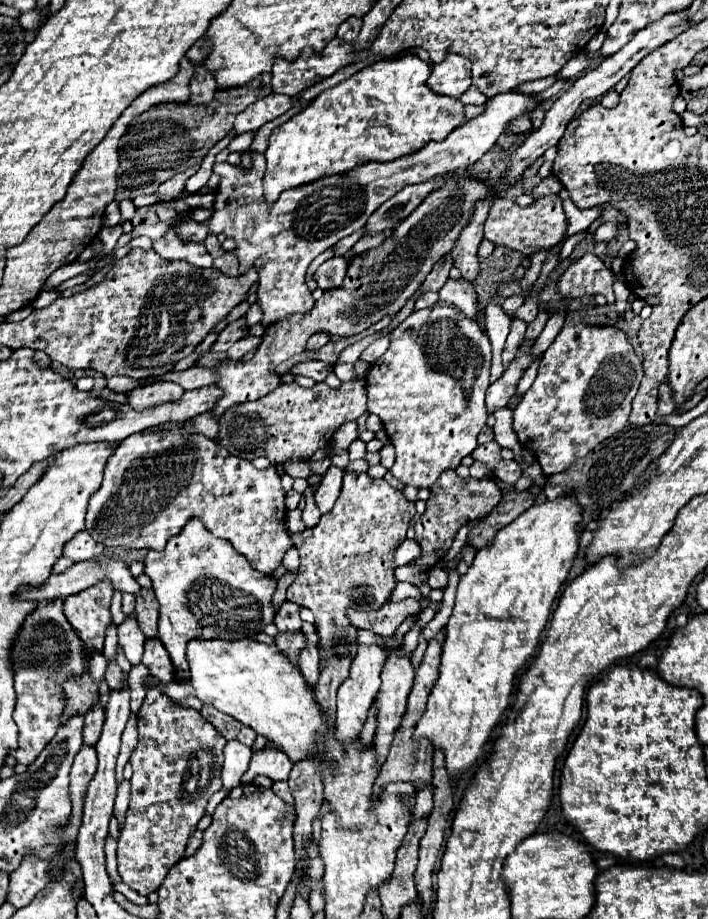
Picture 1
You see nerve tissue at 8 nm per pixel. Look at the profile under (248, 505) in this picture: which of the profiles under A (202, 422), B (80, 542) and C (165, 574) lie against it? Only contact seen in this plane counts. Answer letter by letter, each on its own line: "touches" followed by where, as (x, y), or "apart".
A: touches (199, 433)
B: touches (94, 539)
C: touches (216, 537)

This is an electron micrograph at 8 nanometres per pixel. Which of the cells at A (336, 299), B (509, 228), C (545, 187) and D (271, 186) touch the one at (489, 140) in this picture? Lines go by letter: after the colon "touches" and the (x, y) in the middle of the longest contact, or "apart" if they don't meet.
A: touches (290, 314)
B: apart
C: apart
D: touches (364, 163)

